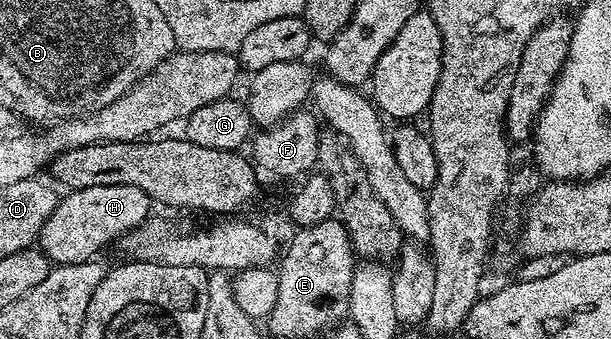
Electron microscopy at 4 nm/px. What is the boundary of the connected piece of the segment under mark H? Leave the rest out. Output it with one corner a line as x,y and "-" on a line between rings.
91,185
91,189
79,189
69,191
58,198
51,217
43,225
39,236
39,246
45,252
50,264
60,265
63,263
88,263
109,242
120,240
128,231
134,231
144,219
150,218
151,201
143,189
135,189
135,185

